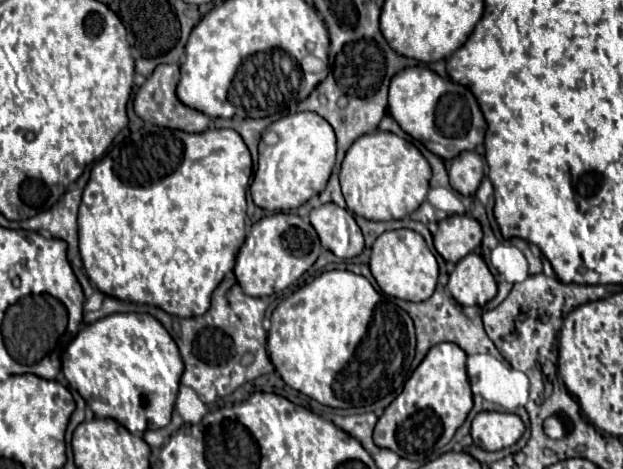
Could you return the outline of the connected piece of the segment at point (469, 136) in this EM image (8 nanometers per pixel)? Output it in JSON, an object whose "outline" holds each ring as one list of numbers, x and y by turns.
{"outline":[[422,65,406,67,392,77,388,111,408,135,444,161,450,161,464,149,476,149,476,145,484,141,486,121,482,119,472,91,460,83,442,79,438,73]]}

